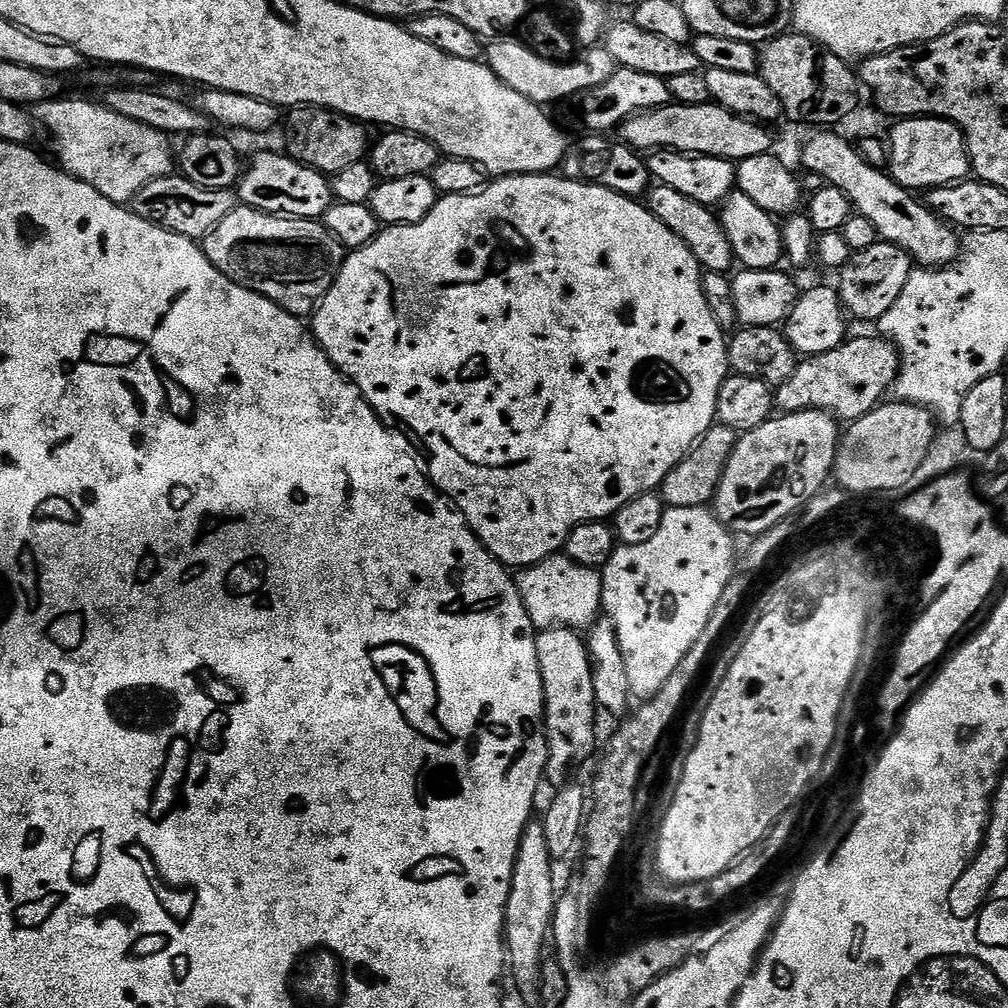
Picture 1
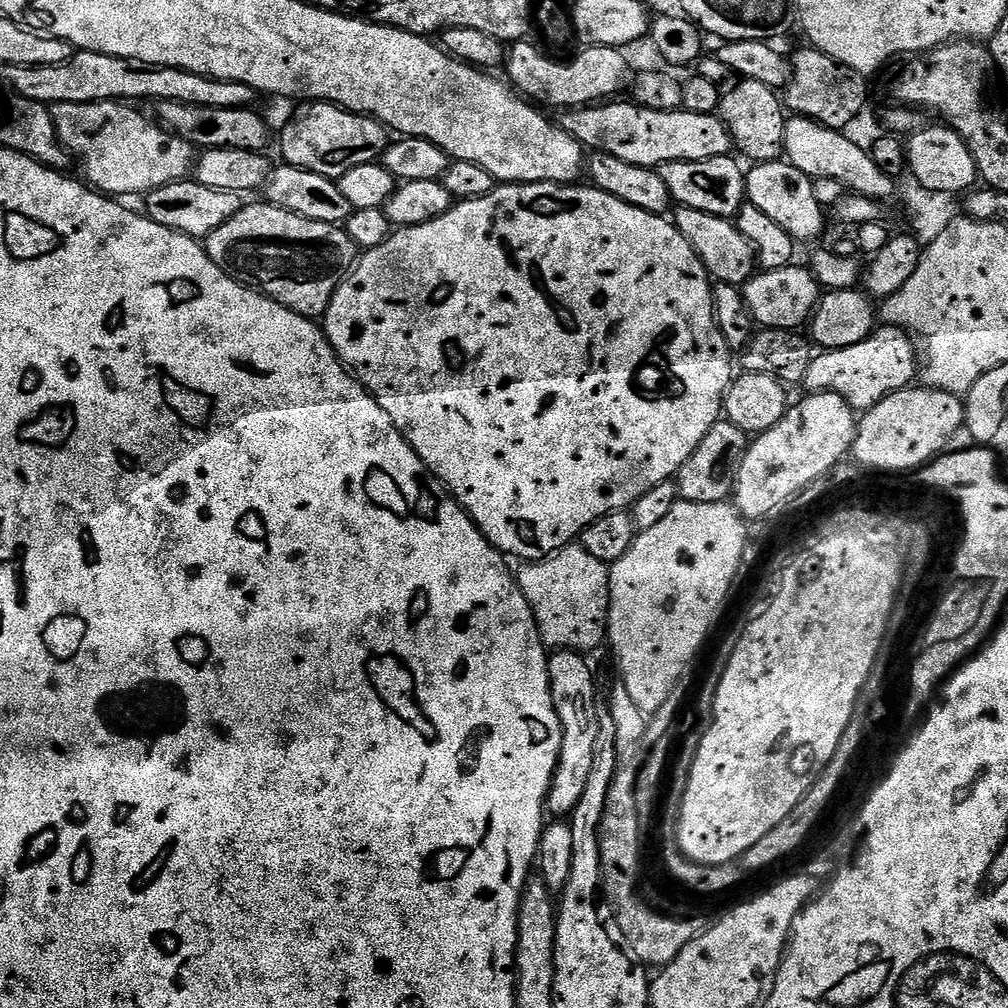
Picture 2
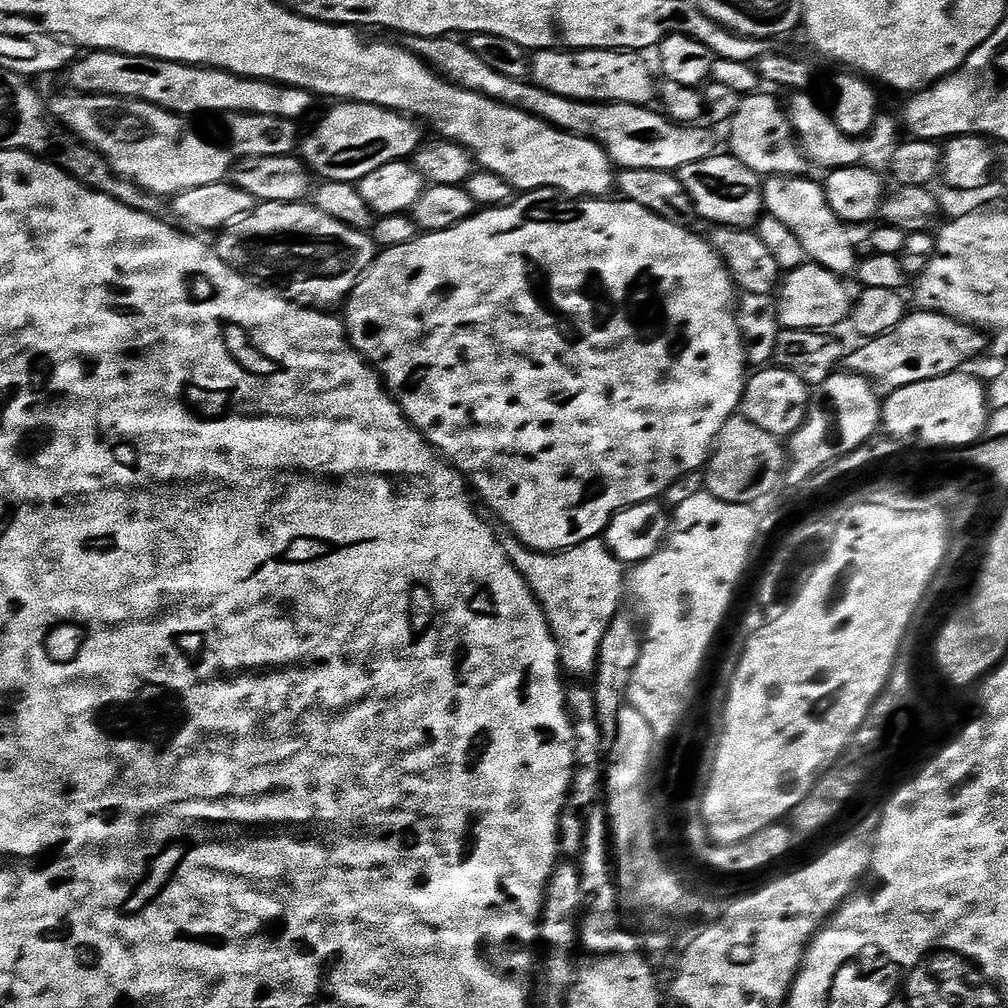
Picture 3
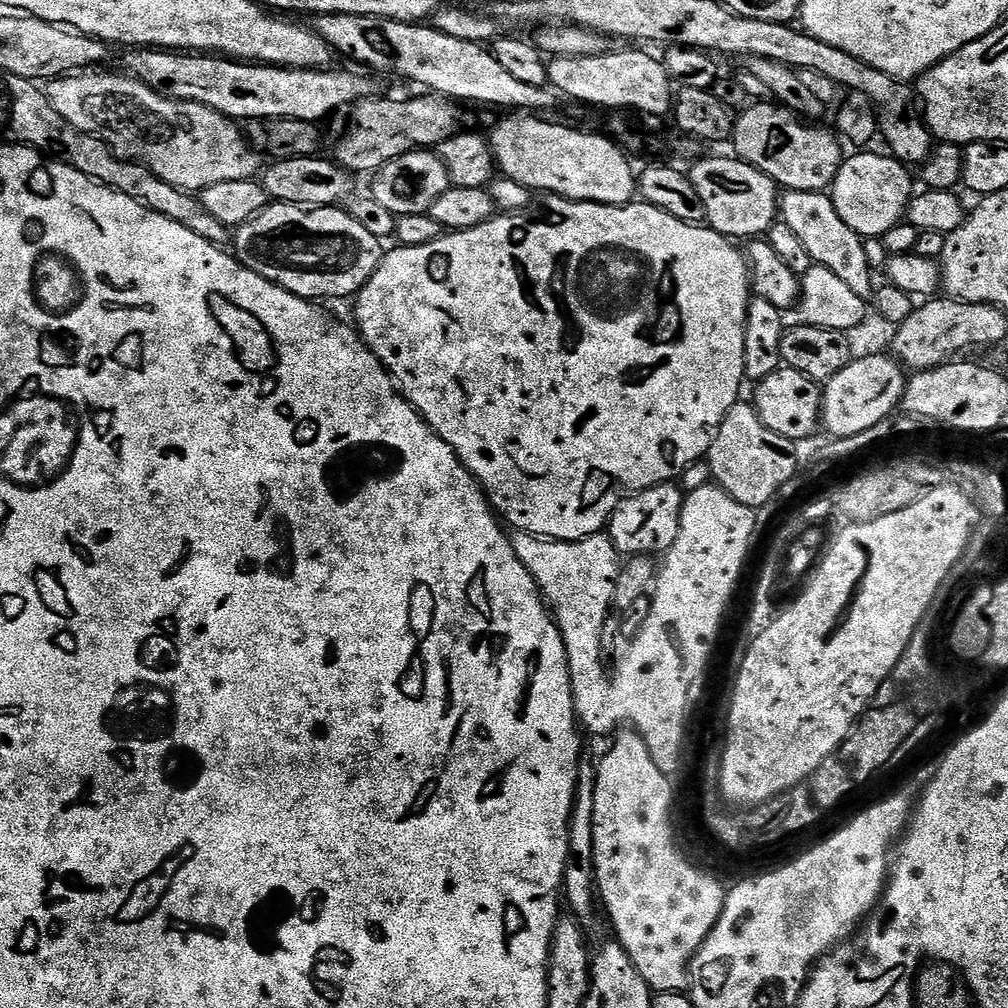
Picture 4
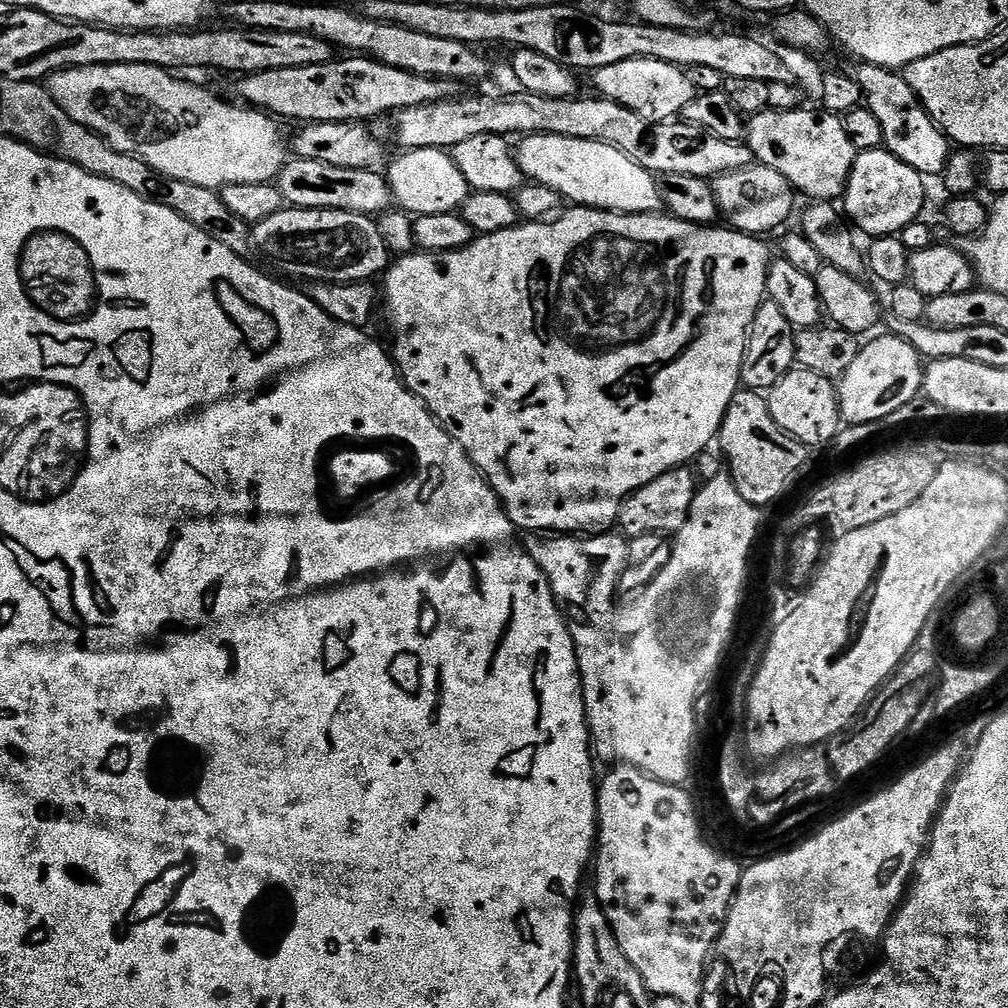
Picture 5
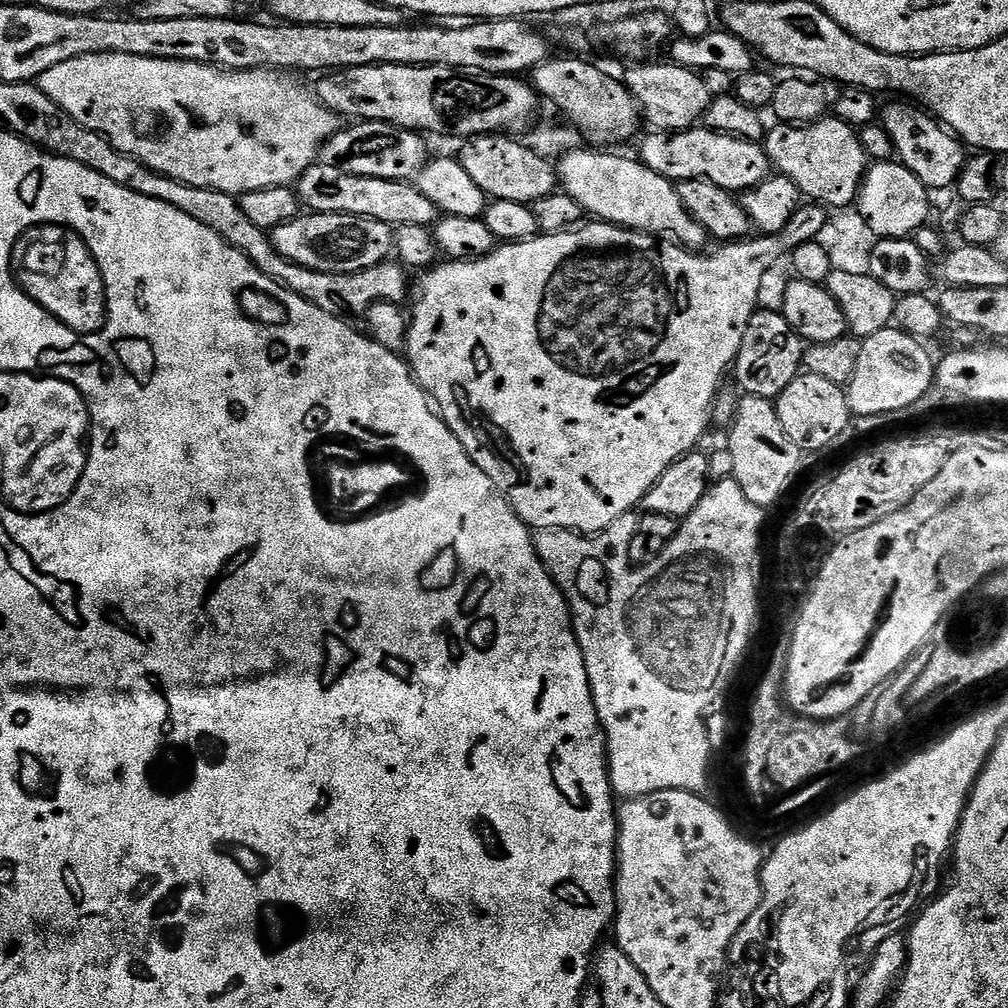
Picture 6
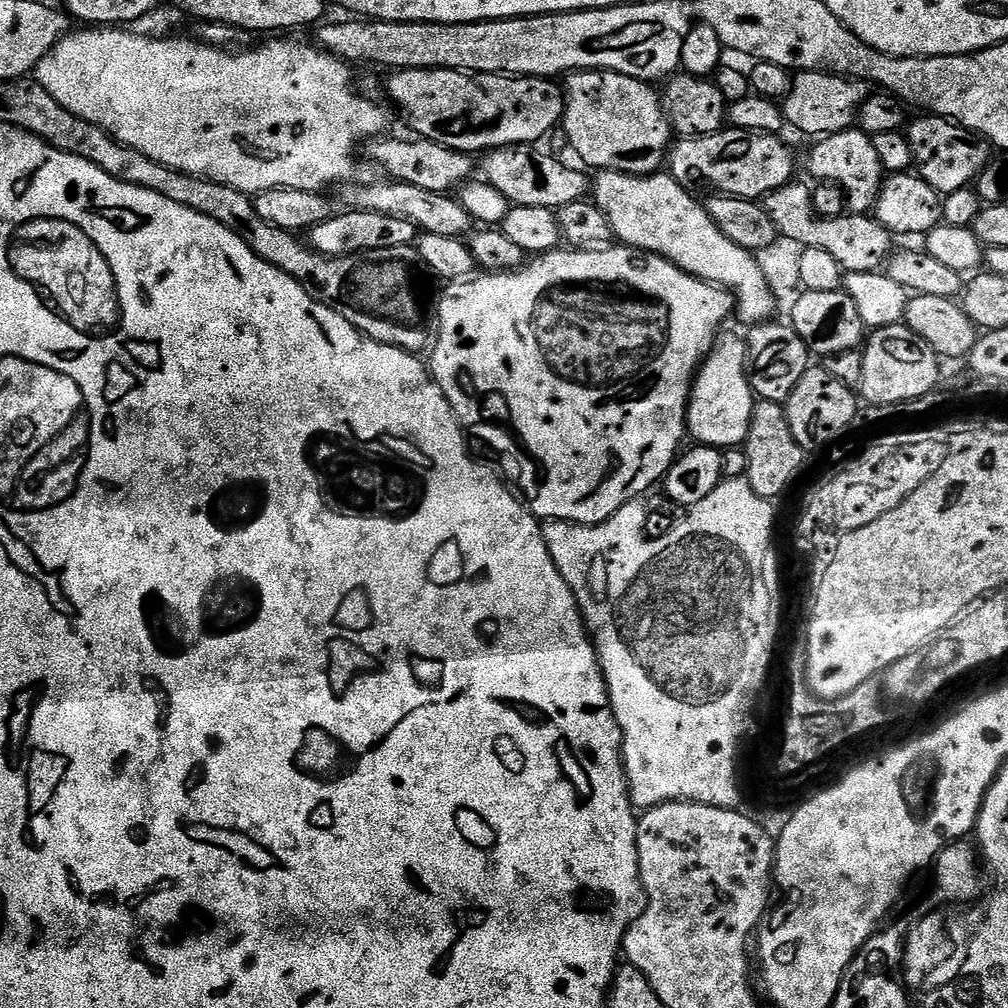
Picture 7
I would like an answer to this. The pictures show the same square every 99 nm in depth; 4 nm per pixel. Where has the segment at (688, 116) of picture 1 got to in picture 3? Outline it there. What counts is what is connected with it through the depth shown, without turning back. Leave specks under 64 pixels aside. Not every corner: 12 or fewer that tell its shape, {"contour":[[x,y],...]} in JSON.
{"contour":[[463,39],[409,52],[450,83],[594,141],[617,169],[679,173],[711,127],[639,104],[562,98],[490,70]]}

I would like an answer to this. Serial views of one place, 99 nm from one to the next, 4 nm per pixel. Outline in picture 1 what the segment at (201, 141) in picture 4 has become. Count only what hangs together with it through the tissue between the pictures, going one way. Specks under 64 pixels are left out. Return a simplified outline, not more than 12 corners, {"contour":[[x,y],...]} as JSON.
{"contour":[[100,102],[31,105],[55,163],[123,205],[173,175],[165,133]]}

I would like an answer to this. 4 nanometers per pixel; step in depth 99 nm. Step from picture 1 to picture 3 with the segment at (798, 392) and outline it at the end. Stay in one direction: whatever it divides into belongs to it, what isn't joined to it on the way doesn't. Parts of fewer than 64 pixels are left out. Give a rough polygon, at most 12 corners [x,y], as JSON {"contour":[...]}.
{"contour":[[912,310],[843,367],[889,393],[961,371],[981,329]]}

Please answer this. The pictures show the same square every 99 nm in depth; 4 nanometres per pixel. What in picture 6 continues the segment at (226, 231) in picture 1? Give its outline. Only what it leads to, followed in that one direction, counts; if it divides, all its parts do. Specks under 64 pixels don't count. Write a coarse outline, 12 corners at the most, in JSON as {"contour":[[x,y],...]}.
{"contour":[[337,212],[271,229],[282,258],[361,272],[394,252],[393,225]]}

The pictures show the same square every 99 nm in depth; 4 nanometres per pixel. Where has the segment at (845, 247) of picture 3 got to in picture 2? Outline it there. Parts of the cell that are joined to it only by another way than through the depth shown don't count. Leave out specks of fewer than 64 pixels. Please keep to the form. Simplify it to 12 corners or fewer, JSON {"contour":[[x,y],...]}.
{"contour":[[786,160],[747,171],[749,203],[802,243],[824,230],[812,178]]}

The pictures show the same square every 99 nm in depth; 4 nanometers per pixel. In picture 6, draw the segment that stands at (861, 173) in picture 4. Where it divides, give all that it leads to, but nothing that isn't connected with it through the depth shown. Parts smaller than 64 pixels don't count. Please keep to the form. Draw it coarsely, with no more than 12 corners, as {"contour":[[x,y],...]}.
{"contour":[[899,161],[865,172],[858,211],[879,239],[927,225],[928,189]]}

